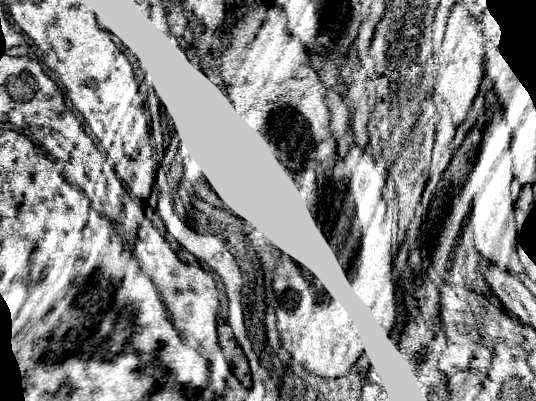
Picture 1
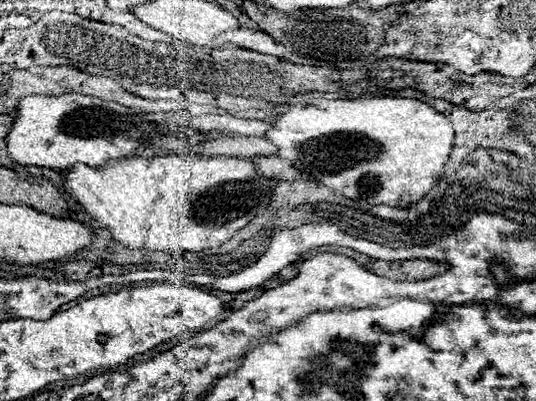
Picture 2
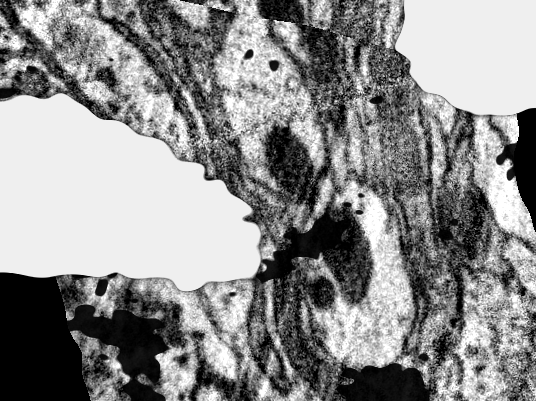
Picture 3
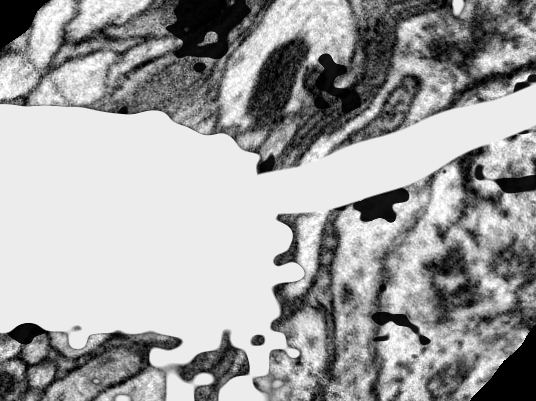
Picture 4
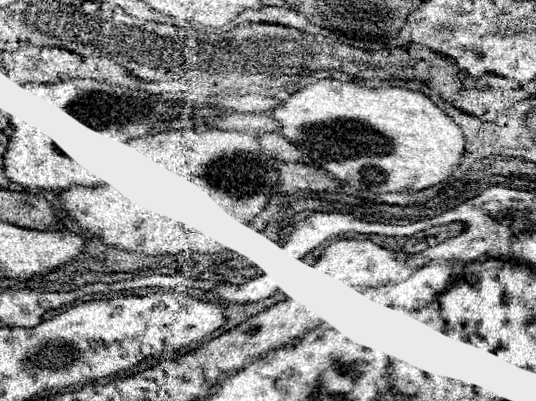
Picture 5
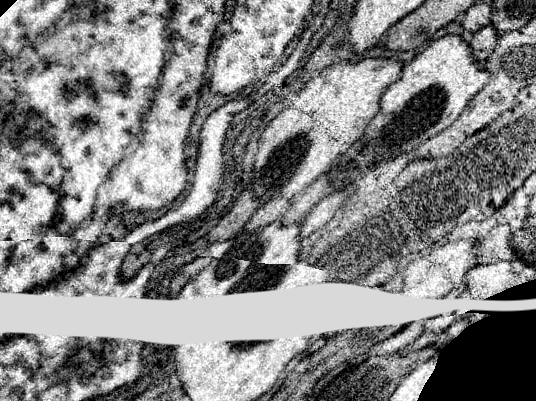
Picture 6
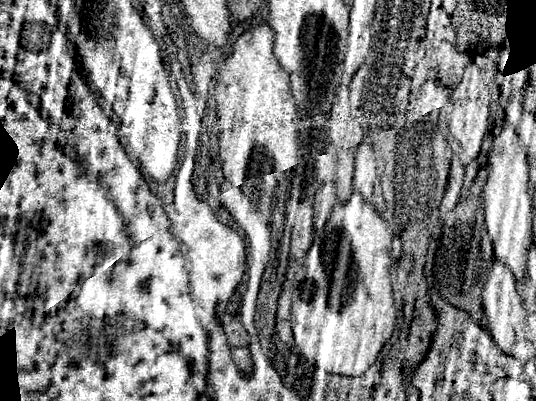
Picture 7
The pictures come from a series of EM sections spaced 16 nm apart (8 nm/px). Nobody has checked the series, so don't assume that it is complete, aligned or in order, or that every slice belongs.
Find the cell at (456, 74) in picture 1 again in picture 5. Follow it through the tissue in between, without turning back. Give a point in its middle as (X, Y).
(212, 3)

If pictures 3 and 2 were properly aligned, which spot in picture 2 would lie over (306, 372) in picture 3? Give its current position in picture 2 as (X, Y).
(437, 233)

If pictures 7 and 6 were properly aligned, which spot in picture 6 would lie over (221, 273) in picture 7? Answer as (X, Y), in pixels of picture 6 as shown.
(147, 187)

